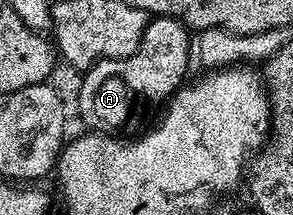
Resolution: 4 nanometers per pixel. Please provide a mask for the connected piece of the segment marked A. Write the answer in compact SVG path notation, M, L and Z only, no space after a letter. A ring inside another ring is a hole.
M154 17L147 22L136 53L127 59L101 59L81 76L78 115L98 133L118 133L134 115L134 103L147 99L161 104L183 86L186 65L192 61L192 35L179 19Z

